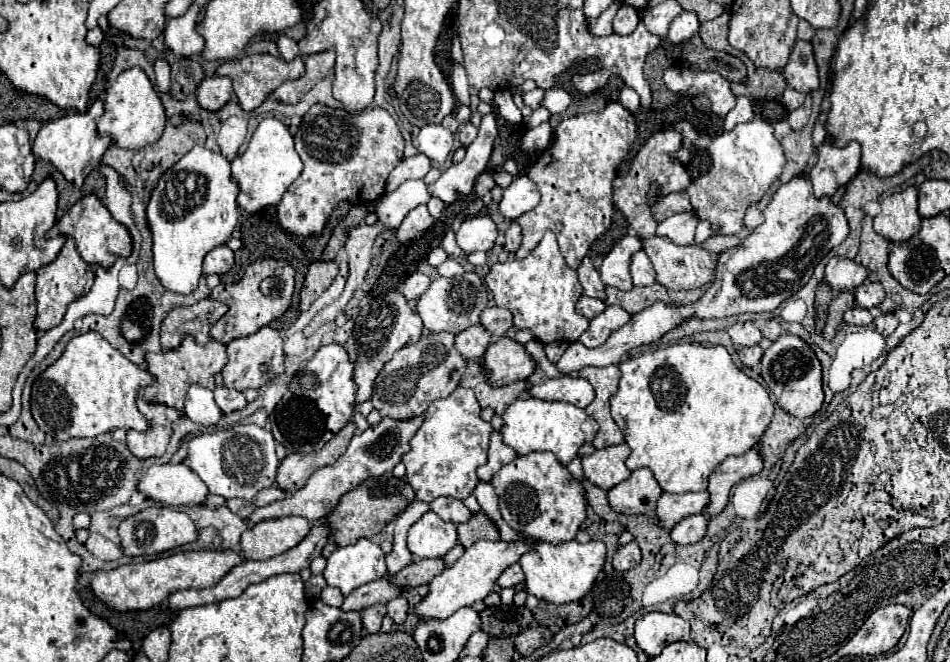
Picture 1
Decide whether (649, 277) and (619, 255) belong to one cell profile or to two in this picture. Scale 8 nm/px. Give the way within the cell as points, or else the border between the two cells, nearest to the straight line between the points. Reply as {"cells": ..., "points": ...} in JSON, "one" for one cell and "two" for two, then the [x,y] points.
{"cells":"two","points":[[634,286],[629,271],[630,258],[633,253],[642,250]]}

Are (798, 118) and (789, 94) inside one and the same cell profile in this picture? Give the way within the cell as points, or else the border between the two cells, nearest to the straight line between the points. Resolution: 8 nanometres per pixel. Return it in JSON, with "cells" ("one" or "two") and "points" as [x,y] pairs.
{"cells":"two","points":[[787,112],[794,111],[795,109],[797,109],[797,107],[800,107],[804,103],[806,94]]}

